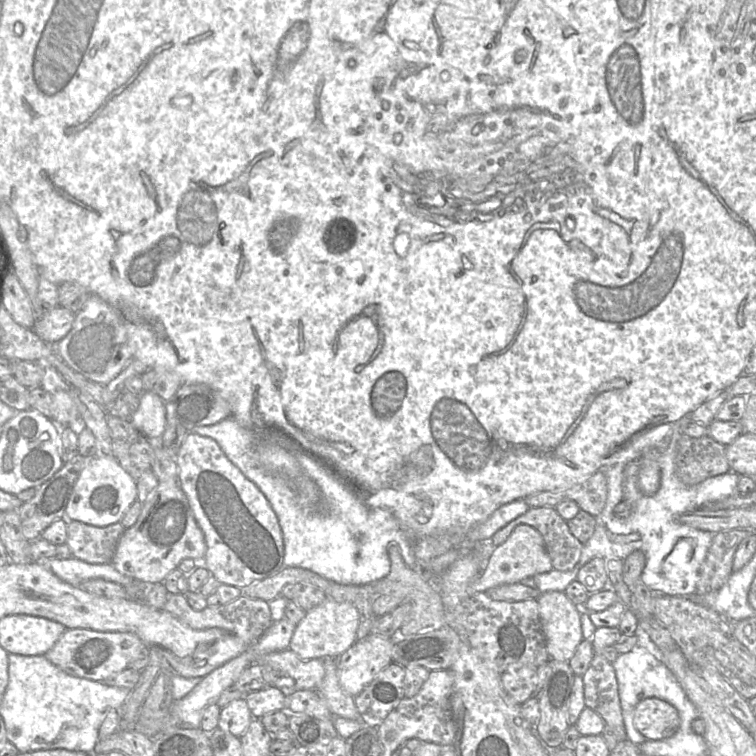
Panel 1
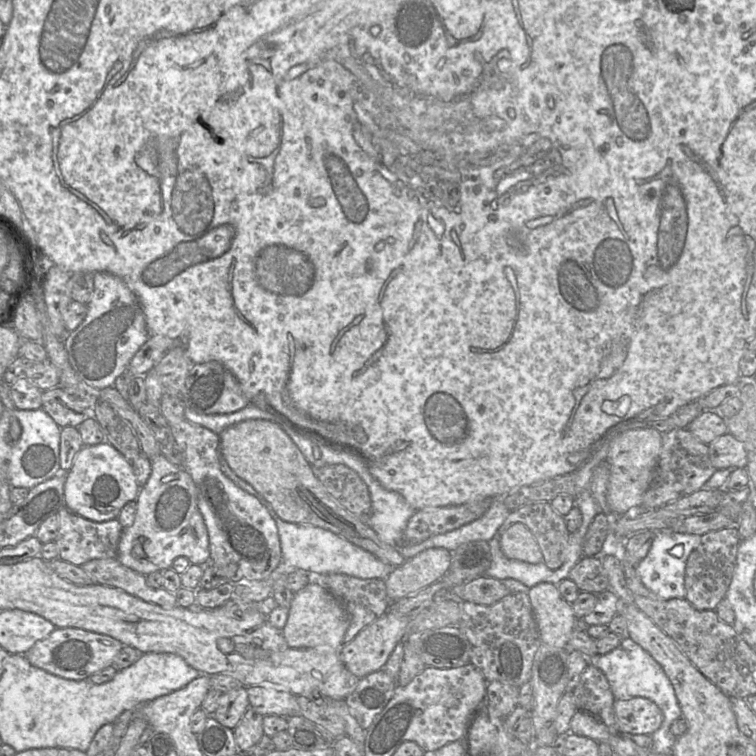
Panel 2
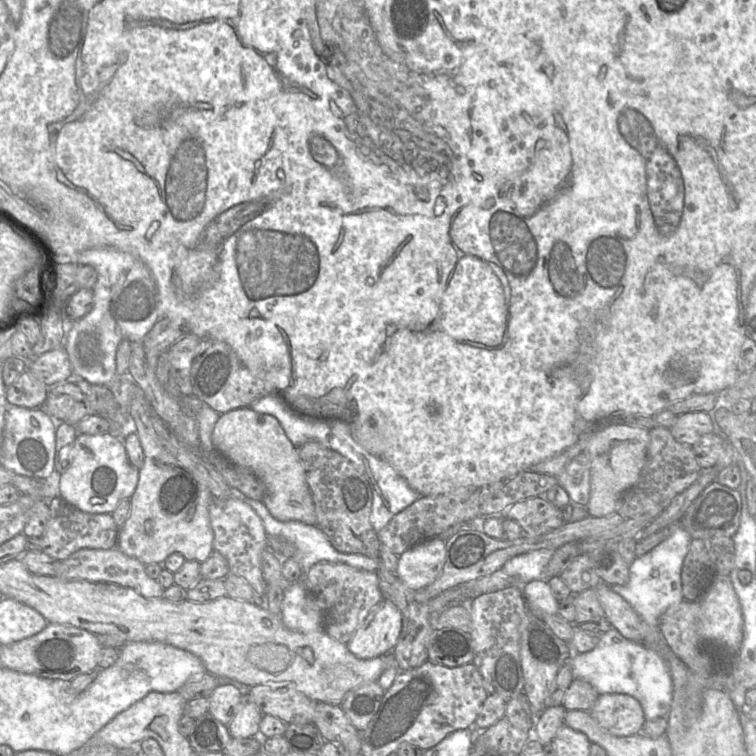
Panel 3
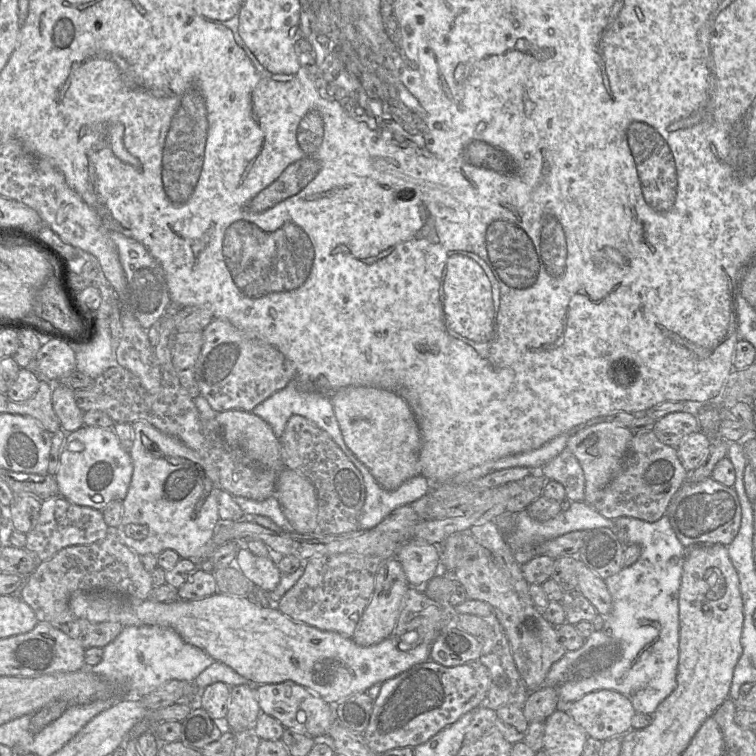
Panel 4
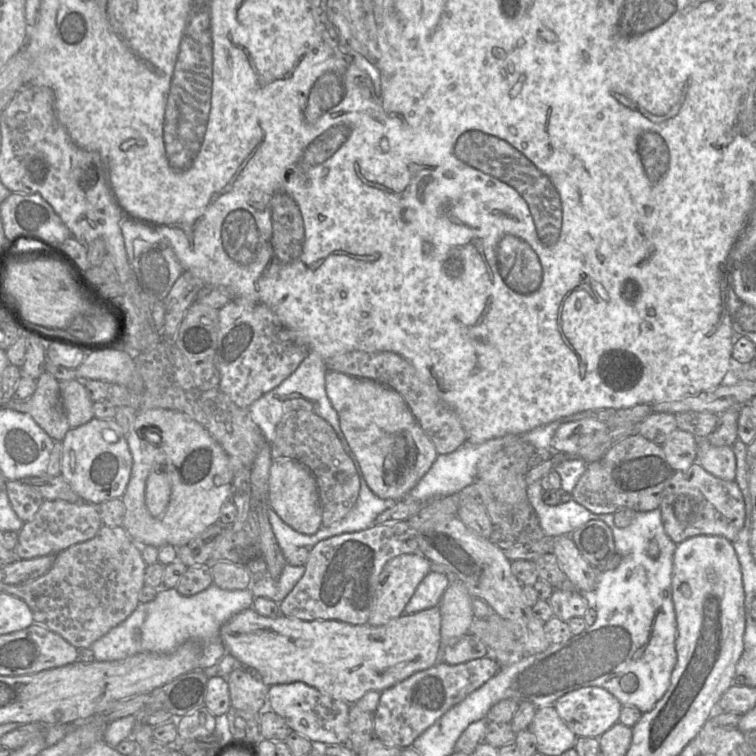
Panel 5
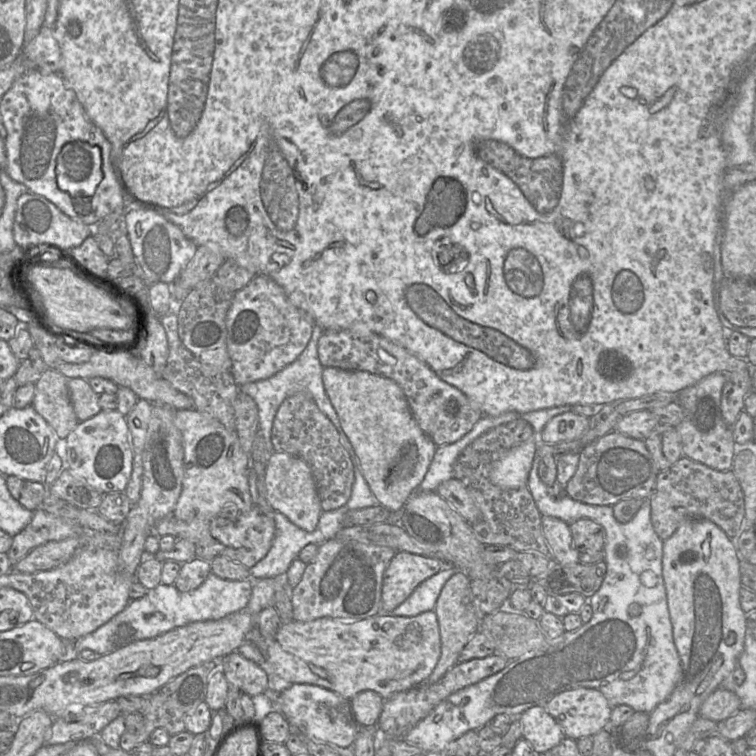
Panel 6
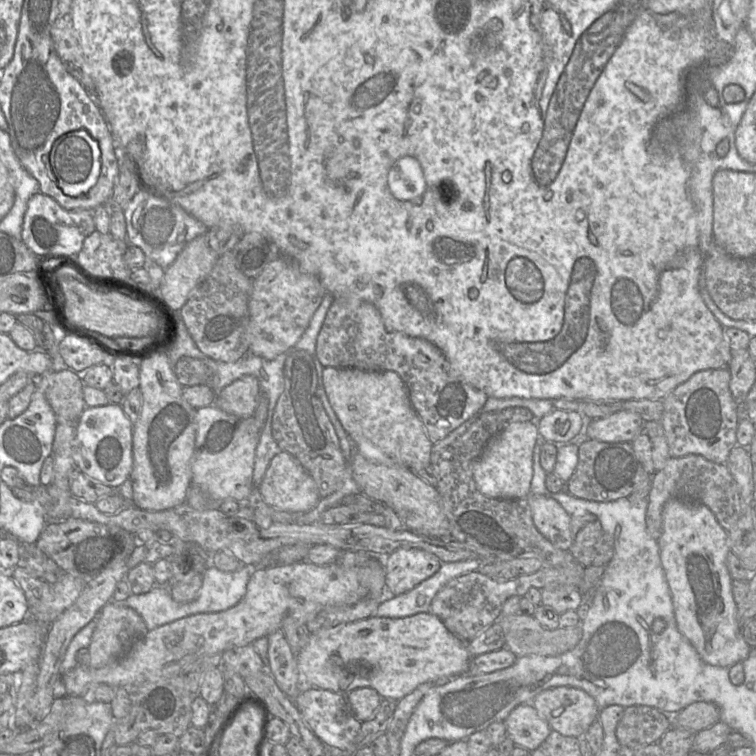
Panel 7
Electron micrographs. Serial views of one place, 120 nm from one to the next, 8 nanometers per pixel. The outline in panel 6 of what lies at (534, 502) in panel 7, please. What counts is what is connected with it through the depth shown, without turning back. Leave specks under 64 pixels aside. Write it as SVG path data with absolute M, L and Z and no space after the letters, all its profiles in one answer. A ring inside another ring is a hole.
M542 516L542 532L554 561L561 565L579 563L580 552L575 548L570 525L552 516Z

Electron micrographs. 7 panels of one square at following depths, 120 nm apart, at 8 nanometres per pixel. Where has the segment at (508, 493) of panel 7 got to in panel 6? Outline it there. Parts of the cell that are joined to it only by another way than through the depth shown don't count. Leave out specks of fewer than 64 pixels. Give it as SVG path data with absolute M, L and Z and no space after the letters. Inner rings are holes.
M534 435L525 442L502 453L489 472L490 481L503 489L527 485L536 452Z

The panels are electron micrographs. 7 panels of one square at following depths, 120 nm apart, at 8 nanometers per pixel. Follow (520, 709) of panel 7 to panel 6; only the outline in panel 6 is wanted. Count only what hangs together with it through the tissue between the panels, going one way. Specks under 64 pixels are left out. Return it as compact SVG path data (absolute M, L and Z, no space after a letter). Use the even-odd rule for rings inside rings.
M542 706L526 710L519 719L522 738L529 742L536 755L552 749L566 737L555 719Z

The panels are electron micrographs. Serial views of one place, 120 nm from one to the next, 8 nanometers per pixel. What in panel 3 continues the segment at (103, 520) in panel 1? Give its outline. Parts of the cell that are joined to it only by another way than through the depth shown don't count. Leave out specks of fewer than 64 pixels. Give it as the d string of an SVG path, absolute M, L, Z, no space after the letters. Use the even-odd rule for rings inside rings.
M108 433L100 435L77 435L68 456L66 468L60 475L60 497L70 506L90 514L112 514L117 505L129 500L135 492L139 480L139 470L128 460L126 450L121 438Z

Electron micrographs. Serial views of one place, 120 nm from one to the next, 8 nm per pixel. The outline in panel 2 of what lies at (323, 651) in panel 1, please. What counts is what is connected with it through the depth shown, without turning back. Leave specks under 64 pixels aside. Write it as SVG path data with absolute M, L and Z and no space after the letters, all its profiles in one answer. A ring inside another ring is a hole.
M311 579L303 589L294 593L283 635L292 648L330 646L340 650L349 622L349 615L340 600Z

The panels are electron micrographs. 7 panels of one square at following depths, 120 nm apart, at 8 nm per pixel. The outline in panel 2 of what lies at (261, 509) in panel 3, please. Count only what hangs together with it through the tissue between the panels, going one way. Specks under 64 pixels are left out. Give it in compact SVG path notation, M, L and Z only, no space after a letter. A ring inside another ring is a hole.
M272 507L266 508L277 525L282 564L308 572L309 582L311 576L320 574L344 574L361 579L375 578L385 580L395 568L329 530L313 525L283 521Z

